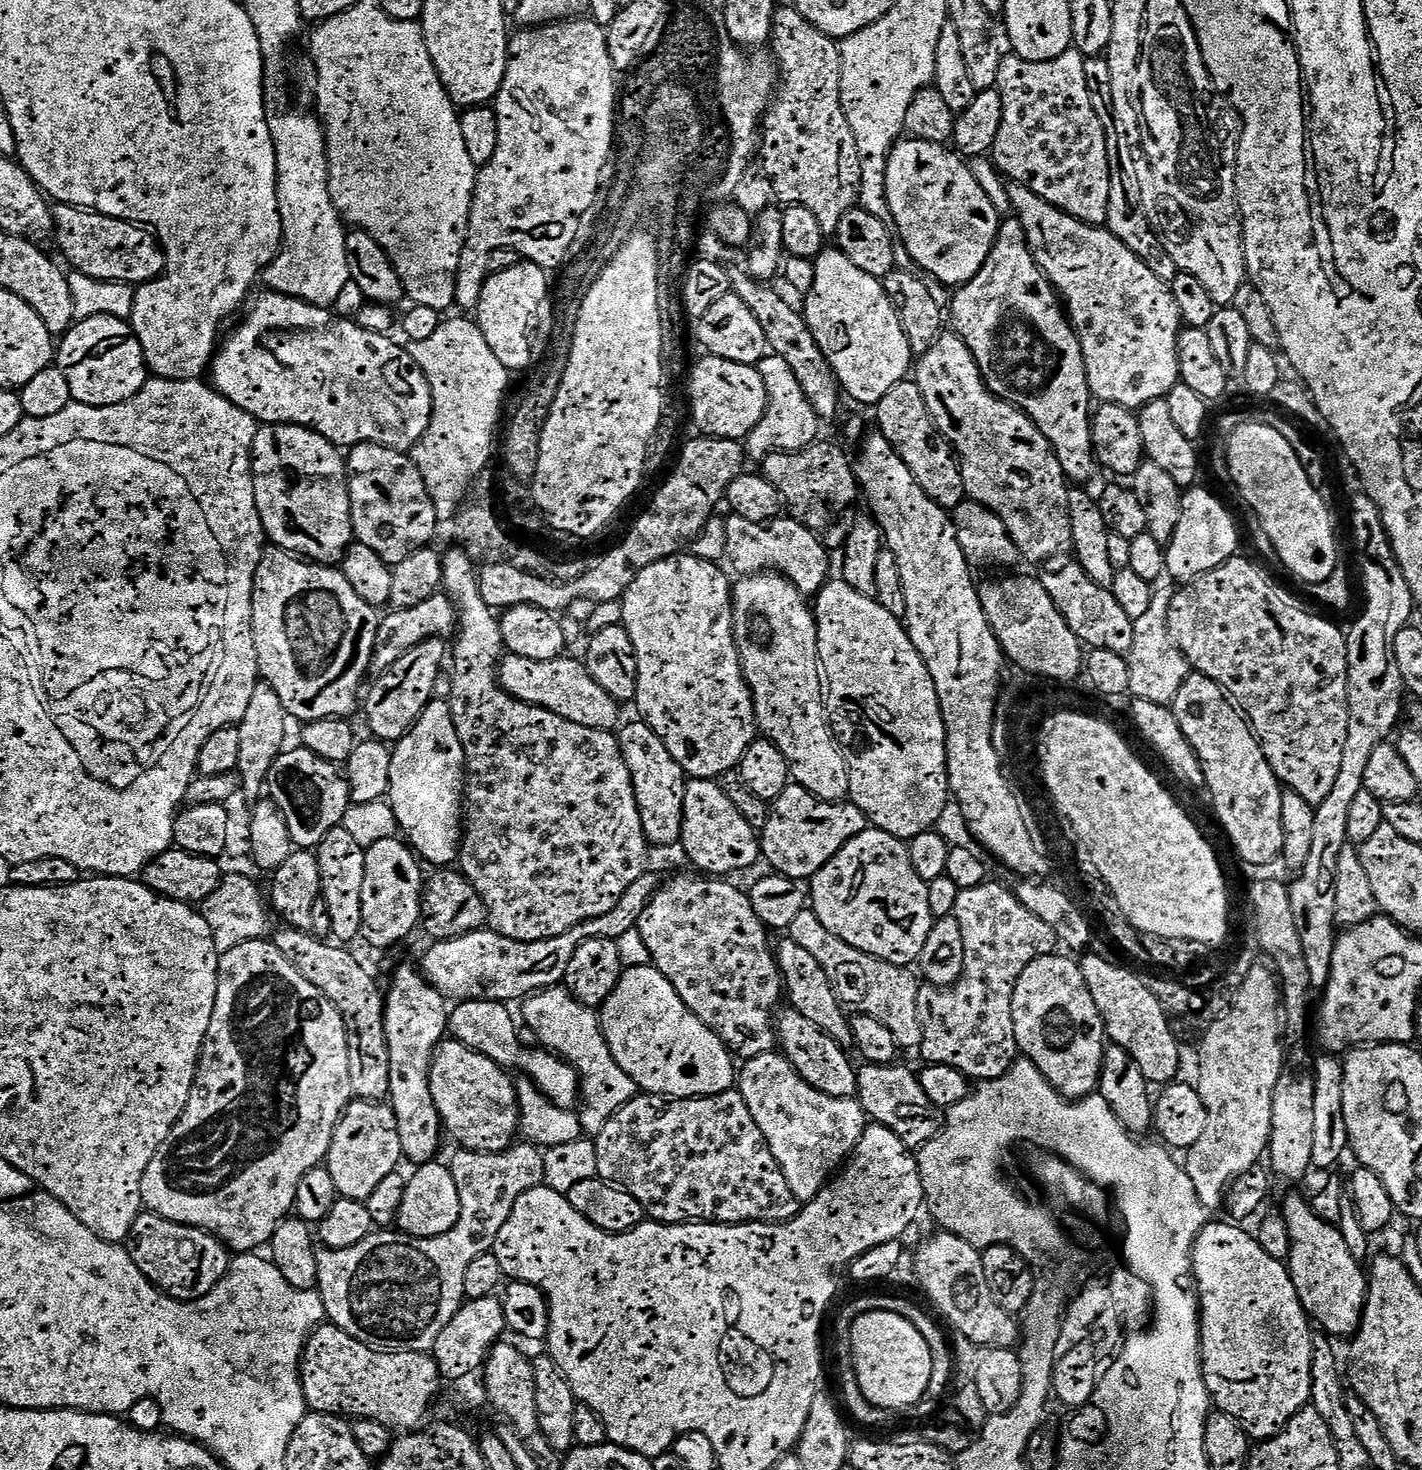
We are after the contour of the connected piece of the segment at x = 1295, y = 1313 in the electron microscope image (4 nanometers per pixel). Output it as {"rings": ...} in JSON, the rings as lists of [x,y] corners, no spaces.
{"rings":[[[1205,1223],[1192,1248],[1192,1275],[1196,1277],[1200,1302],[1200,1365],[1215,1407],[1237,1420],[1253,1441],[1263,1442],[1285,1431],[1288,1421],[1311,1401],[1313,1329],[1308,1328],[1310,1317],[1298,1298],[1285,1261],[1270,1258],[1251,1231],[1243,1232],[1243,1227],[1227,1223]]]}

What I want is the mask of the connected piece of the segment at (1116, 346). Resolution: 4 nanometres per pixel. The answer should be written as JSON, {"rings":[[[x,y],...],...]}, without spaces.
{"rings":[[[1009,183],[1008,197],[1012,203],[1012,212],[1015,219],[1019,220],[1020,225],[1024,228],[1024,236],[1028,240],[1028,249],[1032,252],[1033,258],[1036,259],[1036,264],[1044,271],[1045,276],[1048,277],[1048,281],[1052,283],[1053,288],[1062,297],[1062,304],[1066,309],[1066,315],[1071,320],[1072,327],[1076,330],[1076,337],[1080,339],[1082,354],[1084,355],[1084,365],[1088,375],[1088,391],[1092,393],[1097,401],[1126,406],[1133,410],[1139,410],[1144,405],[1155,400],[1165,399],[1169,390],[1180,378],[1180,371],[1178,370],[1178,338],[1182,331],[1182,319],[1171,287],[1165,281],[1159,280],[1153,274],[1152,269],[1148,265],[1143,264],[1122,242],[1118,242],[1118,238],[1114,238],[1114,234],[1109,232],[1107,227],[1083,224],[1083,222],[1076,220],[1073,216],[1067,216],[1065,212],[1058,210],[1052,204],[1046,203],[1042,198],[1038,198],[1038,194],[1034,194],[1021,184]]]}

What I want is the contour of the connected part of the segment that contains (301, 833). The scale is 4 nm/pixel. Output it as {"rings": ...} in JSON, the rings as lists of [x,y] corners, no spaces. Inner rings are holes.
{"rings":[[[296,746],[293,752],[285,750],[280,753],[272,769],[268,771],[266,792],[272,803],[278,806],[282,818],[286,818],[286,830],[290,830],[293,845],[300,850],[312,850],[319,846],[322,838],[330,834],[330,830],[341,827],[345,823],[344,815],[347,814],[348,808],[350,809],[350,793],[345,773],[337,765],[318,758],[318,754],[302,746]]]}

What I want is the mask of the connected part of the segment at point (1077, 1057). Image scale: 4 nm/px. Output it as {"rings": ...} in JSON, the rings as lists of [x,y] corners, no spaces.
{"rings":[[[1060,955],[1039,956],[1018,978],[1014,990],[1016,1047],[1060,1095],[1083,1098],[1093,1095],[1100,1082],[1106,1047],[1104,1017],[1094,1006],[1079,963]]]}

